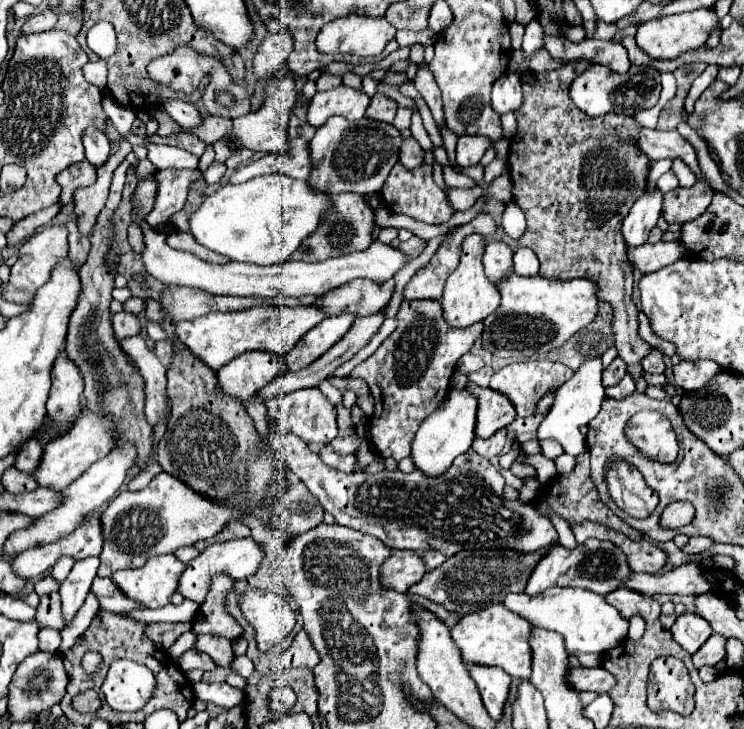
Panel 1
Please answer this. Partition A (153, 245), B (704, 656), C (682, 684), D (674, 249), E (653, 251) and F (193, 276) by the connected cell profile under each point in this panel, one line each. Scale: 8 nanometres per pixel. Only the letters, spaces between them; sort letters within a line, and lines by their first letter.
A F
B
C
D E

